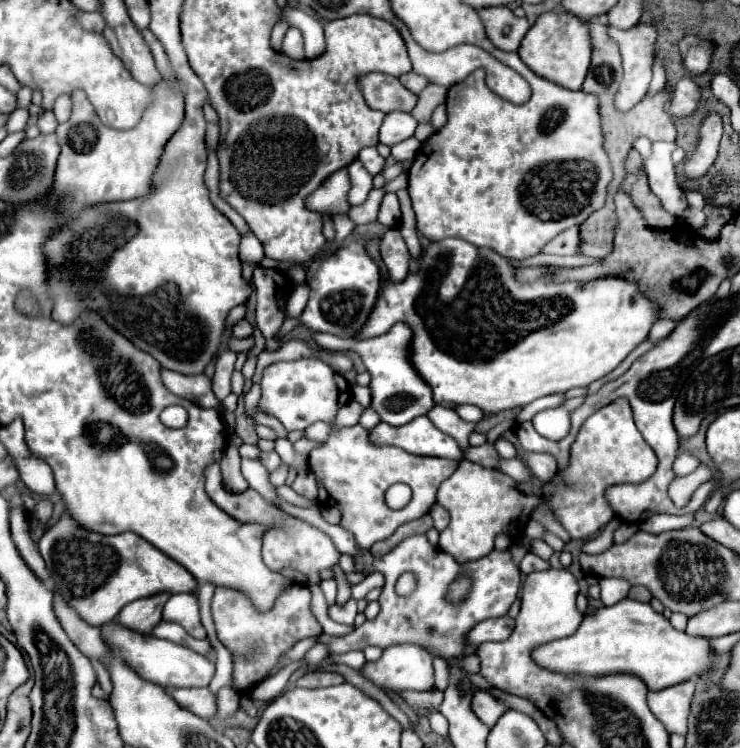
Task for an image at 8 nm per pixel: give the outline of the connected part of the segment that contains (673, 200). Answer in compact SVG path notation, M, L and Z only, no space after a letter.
M653 143L651 155L643 159L643 171L647 175L651 191L661 199L663 207L679 217L687 209L685 193L675 183L675 167L671 161L671 153L677 145L675 143Z

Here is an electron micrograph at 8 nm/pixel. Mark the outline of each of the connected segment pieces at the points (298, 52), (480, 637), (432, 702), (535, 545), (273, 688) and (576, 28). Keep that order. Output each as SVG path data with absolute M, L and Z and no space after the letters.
M289 27L285 39L283 39L283 47L281 53L285 53L291 59L305 59L305 51L303 51L303 37L301 31L295 27Z
M509 615L481 621L467 633L467 643L473 643L475 647L479 647L483 641L505 641L511 635L513 627L515 627L515 621Z
M435 687L424 692L406 691L400 696L410 706L420 709L436 708L438 710L444 699L443 691Z
M541 539L531 541L531 549L529 549L529 551L535 553L535 555L539 555L541 559L549 559L549 557L553 555L553 549L551 549L545 541L541 541Z
M297 661L297 663L289 665L289 667L285 667L285 669L279 671L277 675L273 675L273 677L269 677L267 681L259 683L259 685L251 691L251 697L253 697L255 701L273 701L273 697L279 697L279 695L285 691L285 687L287 687L287 683L289 683L289 677L291 677L299 667L301 667L301 661Z
M543 13L523 37L523 43L519 45L517 53L521 61L539 77L565 89L581 89L591 63L591 39L587 23L579 21L575 15L569 13Z

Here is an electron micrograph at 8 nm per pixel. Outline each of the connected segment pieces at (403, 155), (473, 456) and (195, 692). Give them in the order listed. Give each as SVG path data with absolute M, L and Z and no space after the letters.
M409 137L407 141L401 141L397 145L391 147L391 155L397 159L397 161L407 161L407 159L413 159L417 149L421 147L421 143L415 139L415 137Z
M485 443L481 447L469 447L467 449L467 461L471 463L479 463L479 465L485 465L485 467L495 467L497 465L497 451L491 443Z
M209 687L203 689L175 689L169 691L173 699L203 719L213 719L217 715L217 693L213 693Z

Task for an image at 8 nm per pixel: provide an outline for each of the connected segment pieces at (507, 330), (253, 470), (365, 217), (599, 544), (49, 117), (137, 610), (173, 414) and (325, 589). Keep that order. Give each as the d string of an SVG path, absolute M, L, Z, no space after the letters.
M443 239L443 241L437 241L437 243L431 243L425 251L423 251L423 257L421 257L421 271L419 273L409 273L401 283L393 283L389 281L381 293L379 293L379 299L367 319L367 327L363 327L363 331L357 335L359 339L367 339L367 337L375 337L375 335L381 335L385 331L391 329L393 323L397 321L405 321L411 325L413 329L413 347L411 347L411 359L413 359L413 365L415 369L419 371L419 375L431 383L431 389L433 389L433 399L435 403L441 403L441 401L449 401L449 403L459 403L459 405L465 405L465 403L471 403L471 405L477 405L481 411L487 411L487 413L499 413L499 411L505 411L505 409L513 409L513 407L523 407L539 397L545 397L545 395L551 395L551 393L559 393L559 391L567 391L567 389L573 389L573 387L585 387L601 377L605 377L609 371L613 371L627 355L629 351L633 351L641 341L645 341L651 325L659 319L657 317L657 309L655 309L655 303L649 301L645 295L641 295L637 291L637 287L625 279L619 279L619 277L607 277L607 279L597 279L597 281L591 281L591 283L585 283L585 285L579 285L579 283L561 283L561 285L555 285L555 283L545 283L547 279L539 279L535 283L529 283L529 285L519 285L515 279L513 279L513 267L509 265L507 259L503 259L501 255L497 255L495 251L491 249L485 249L485 247L473 247L471 243L467 241L461 241L461 239Z
M242 458L241 471L247 483L259 491L269 503L275 503L275 487L269 483L269 471L263 467L261 461L257 459Z
M373 189L373 191L367 195L365 203L349 209L351 221L365 221L365 223L375 221L375 219L377 219L377 211L379 211L379 203L381 203L383 195L385 195L385 189Z
M613 517L597 537L589 539L589 541L583 545L583 553L595 555L595 553L607 551L607 549L613 545L613 533L615 533L615 529L617 529L619 525L621 525L621 519L619 519L619 517Z
M43 111L41 115L37 115L37 127L41 133L53 133L57 127L53 111Z
M153 595L149 599L139 599L135 603L129 603L119 613L117 623L121 623L123 627L129 627L131 631L137 631L141 635L149 635L161 621L161 609L167 599L169 599L169 595Z
M171 405L161 413L161 421L167 427L185 427L187 423L187 411L179 405Z
M335 578L322 580L319 585L322 592L324 593L327 604L329 606L335 604L337 596L337 583Z

